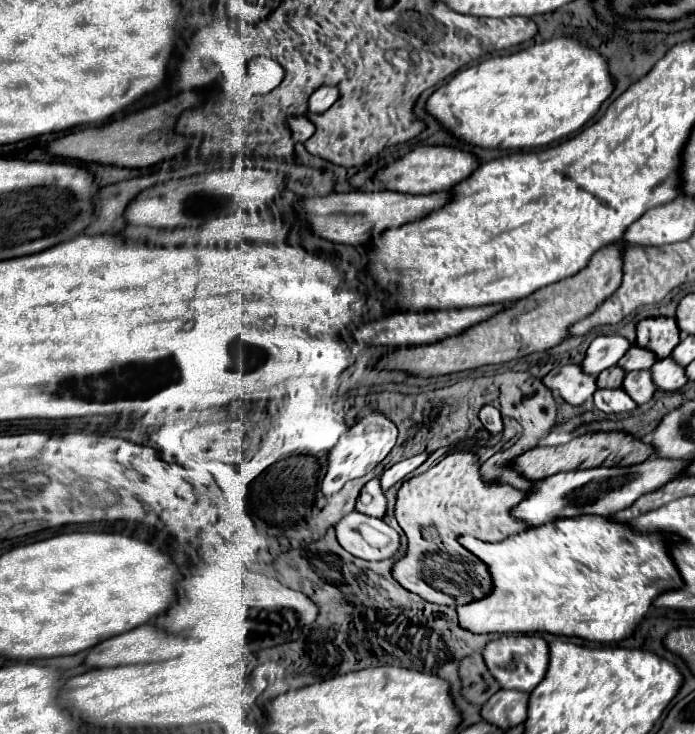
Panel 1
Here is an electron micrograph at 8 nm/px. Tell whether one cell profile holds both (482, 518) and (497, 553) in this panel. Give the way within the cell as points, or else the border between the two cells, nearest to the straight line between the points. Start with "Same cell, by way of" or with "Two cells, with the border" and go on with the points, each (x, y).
Two cells, with the border (461, 538), (469, 535), (481, 542), (497, 543), (502, 542), (505, 538), (510, 538), (513, 534), (519, 534)

